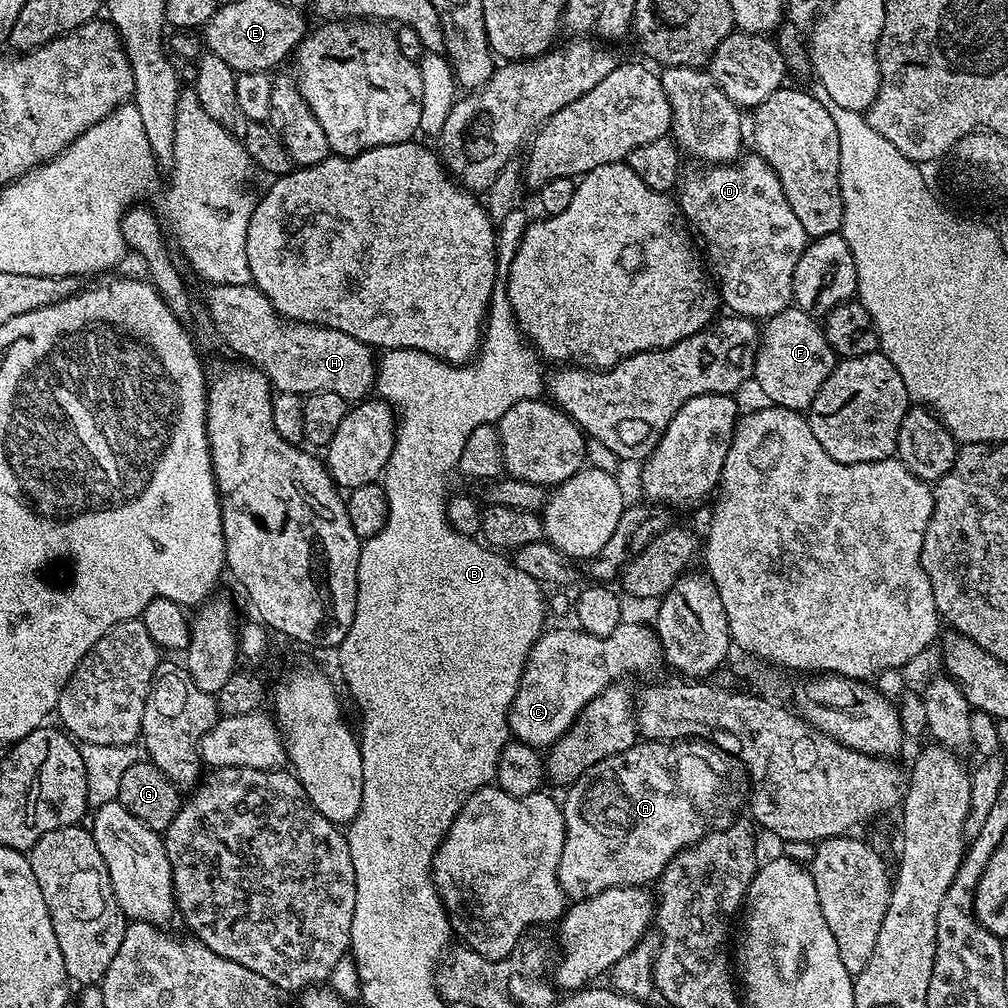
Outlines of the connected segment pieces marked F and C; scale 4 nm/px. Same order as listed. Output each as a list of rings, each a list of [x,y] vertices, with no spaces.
[[[790,306],[778,314],[768,317],[763,321],[760,334],[760,349],[756,351],[756,370],[754,384],[760,387],[760,392],[765,396],[769,405],[785,408],[791,412],[803,413],[814,402],[814,394],[830,378],[838,363],[836,351],[826,342],[824,329],[818,323],[817,317],[806,314],[798,307]]]
[[[622,622],[614,634],[595,636],[586,634],[580,629],[566,629],[555,626],[541,631],[539,638],[528,651],[528,661],[520,679],[518,690],[514,694],[514,702],[508,711],[508,730],[515,739],[537,750],[547,749],[556,740],[568,733],[569,728],[576,723],[576,717],[581,710],[595,698],[598,693],[610,685],[623,681],[623,676],[648,676],[661,667],[665,667],[664,647],[660,645],[660,638],[655,627],[644,624],[628,624]]]

